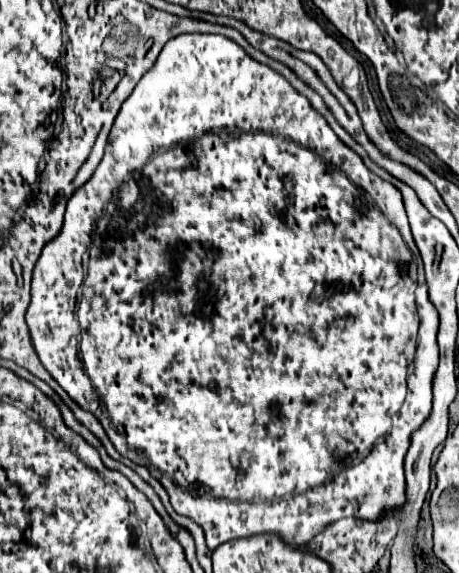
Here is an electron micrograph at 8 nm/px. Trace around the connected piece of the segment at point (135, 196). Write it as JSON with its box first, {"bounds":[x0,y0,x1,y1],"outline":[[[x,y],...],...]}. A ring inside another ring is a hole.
{"bounds":[27,34,439,550],"outline":[[[181,34],[181,38],[173,38],[173,42],[165,44],[165,50],[161,50],[155,66],[139,80],[139,84],[135,86],[135,90],[131,92],[131,96],[123,102],[111,134],[109,134],[109,144],[105,146],[105,154],[99,162],[93,176],[89,178],[89,182],[85,182],[81,188],[77,188],[73,192],[73,196],[69,198],[69,202],[73,202],[73,206],[67,206],[65,212],[65,222],[61,232],[45,244],[45,250],[41,252],[41,258],[33,270],[33,282],[31,282],[31,304],[27,310],[27,326],[31,332],[31,342],[39,354],[39,360],[43,362],[43,366],[47,368],[47,372],[59,382],[59,386],[63,386],[63,390],[85,410],[93,412],[97,416],[97,420],[103,424],[107,436],[111,438],[111,442],[115,444],[115,448],[119,450],[121,456],[129,458],[135,464],[143,464],[149,468],[149,472],[165,486],[165,490],[171,496],[171,504],[175,508],[177,514],[189,516],[193,518],[203,530],[205,530],[205,538],[207,538],[207,546],[209,550],[215,550],[217,546],[221,546],[223,542],[235,540],[235,538],[245,538],[245,536],[253,536],[253,534],[263,534],[263,532],[275,532],[281,534],[283,540],[291,546],[303,546],[305,542],[309,542],[309,538],[313,538],[315,534],[319,534],[329,522],[335,522],[339,518],[345,516],[355,516],[355,518],[367,518],[367,520],[375,520],[381,516],[383,510],[387,508],[395,508],[395,506],[403,506],[405,504],[405,476],[403,476],[403,460],[405,460],[405,450],[409,448],[409,438],[411,432],[417,430],[417,426],[421,426],[421,422],[425,422],[425,418],[429,416],[429,410],[432,409],[432,382],[433,376],[439,364],[439,346],[437,346],[437,326],[439,326],[439,314],[435,310],[435,306],[431,304],[431,300],[427,298],[427,286],[425,280],[425,273],[422,260],[413,260],[411,250],[407,248],[405,242],[413,242],[411,238],[411,230],[409,230],[409,222],[407,222],[407,214],[403,208],[403,200],[401,200],[401,192],[391,184],[381,180],[379,176],[375,176],[373,172],[367,170],[367,166],[361,162],[361,158],[357,154],[353,154],[353,150],[349,150],[349,146],[341,146],[341,142],[337,142],[337,136],[333,134],[333,130],[329,130],[329,124],[325,122],[325,118],[321,114],[317,114],[317,110],[313,110],[309,106],[309,100],[301,94],[297,94],[297,90],[293,90],[293,86],[289,86],[289,82],[285,78],[281,78],[281,74],[277,74],[275,70],[269,70],[269,66],[259,64],[257,60],[249,58],[241,46],[237,46],[233,40],[225,38],[225,36],[215,36],[215,34]],[[325,162],[337,166],[339,170],[329,168]],[[93,182],[107,182],[107,200],[105,200],[105,186],[93,186]],[[89,190],[101,190],[101,202],[97,202],[97,194],[89,194]],[[73,198],[89,198],[89,202],[81,202],[81,206],[77,206],[77,202],[73,202]],[[363,458],[359,464],[351,466],[345,470],[345,466],[349,464],[349,460],[357,460]]]}

